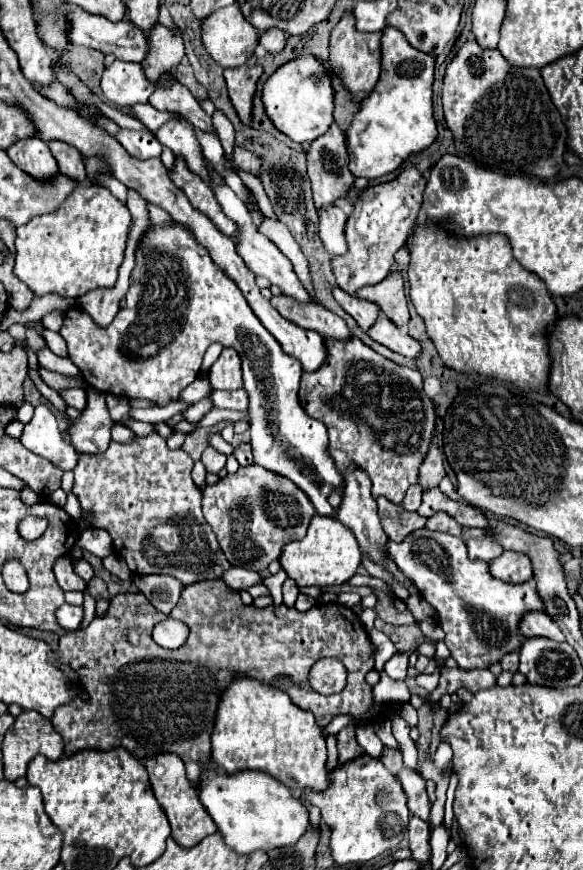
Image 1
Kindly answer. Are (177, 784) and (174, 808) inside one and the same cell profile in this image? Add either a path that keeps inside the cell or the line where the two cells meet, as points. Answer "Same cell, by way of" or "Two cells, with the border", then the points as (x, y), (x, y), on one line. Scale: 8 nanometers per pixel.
Same cell, by way of (171, 796)

